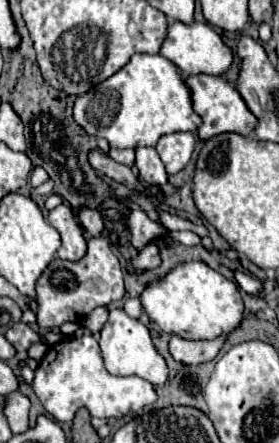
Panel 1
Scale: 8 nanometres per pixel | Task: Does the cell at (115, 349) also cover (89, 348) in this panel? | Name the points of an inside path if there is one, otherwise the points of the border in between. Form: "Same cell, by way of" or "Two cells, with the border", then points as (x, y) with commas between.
Two cells, with the border (98, 337), (104, 364), (109, 373), (123, 377), (136, 375), (141, 379), (145, 379), (145, 381), (149, 381), (149, 383), (152, 383), (157, 388)

